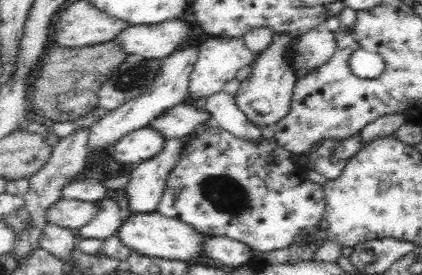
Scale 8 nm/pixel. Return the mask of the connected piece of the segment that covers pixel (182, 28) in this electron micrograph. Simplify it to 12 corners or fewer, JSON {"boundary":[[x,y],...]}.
{"boundary":[[179,19],[123,29],[113,43],[126,55],[165,59],[181,48]]}

